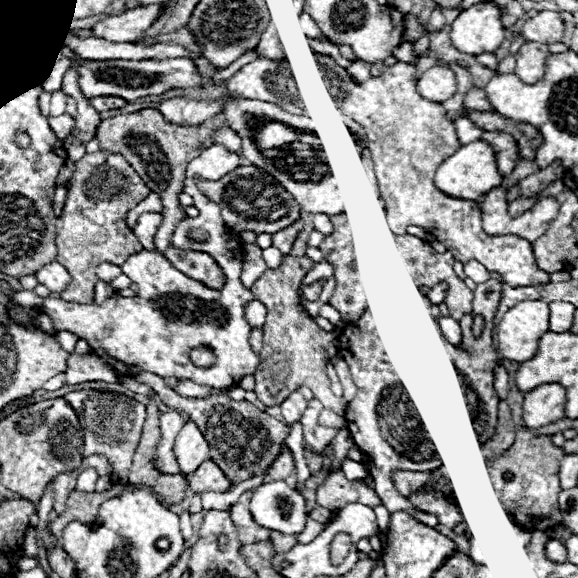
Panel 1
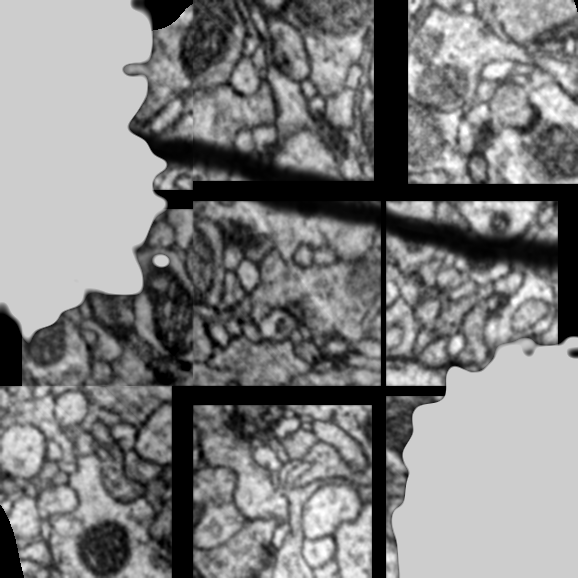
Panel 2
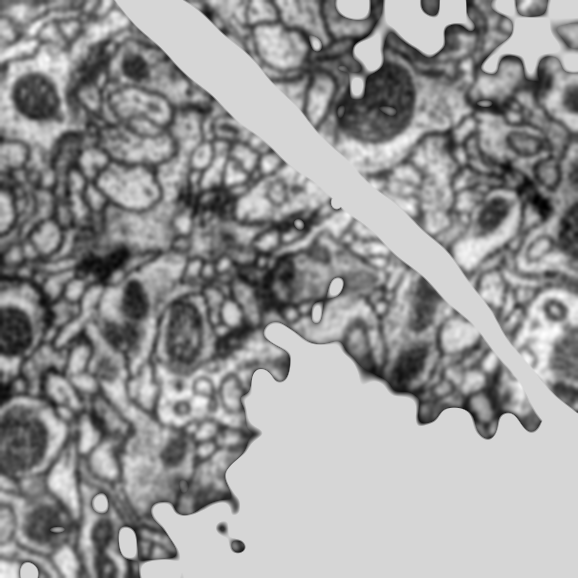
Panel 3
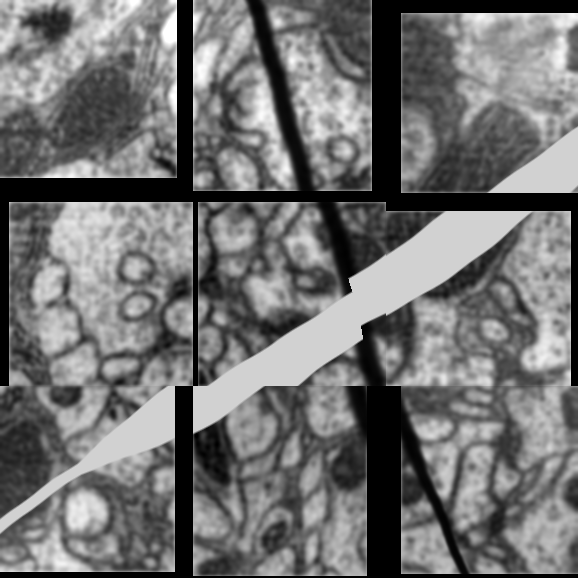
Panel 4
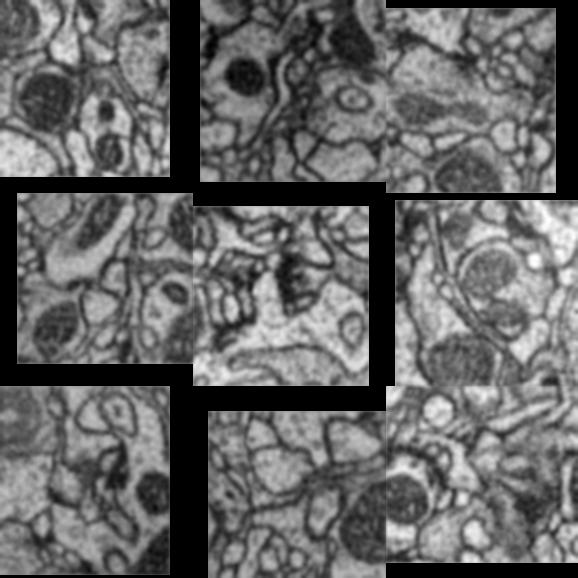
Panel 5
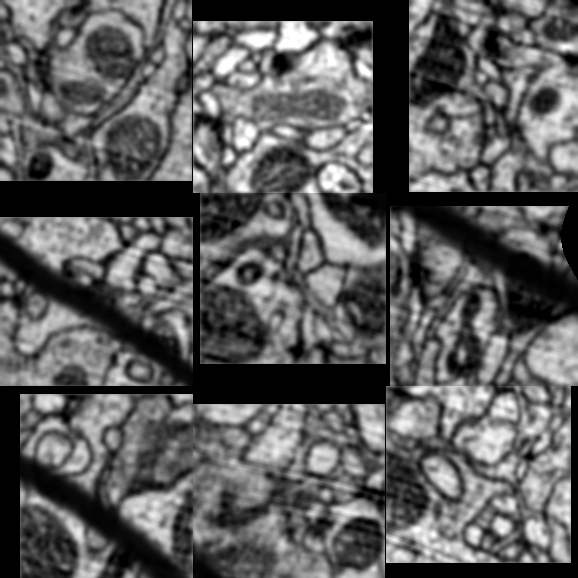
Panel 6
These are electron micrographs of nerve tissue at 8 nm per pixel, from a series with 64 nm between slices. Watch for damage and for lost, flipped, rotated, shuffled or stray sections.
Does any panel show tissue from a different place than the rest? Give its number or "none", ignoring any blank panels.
4

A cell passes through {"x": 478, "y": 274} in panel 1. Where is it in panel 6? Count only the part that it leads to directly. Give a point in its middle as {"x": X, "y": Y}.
{"x": 536, "y": 531}

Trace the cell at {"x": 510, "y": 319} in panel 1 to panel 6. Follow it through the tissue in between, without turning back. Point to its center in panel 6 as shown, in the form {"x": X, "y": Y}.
{"x": 486, "y": 442}

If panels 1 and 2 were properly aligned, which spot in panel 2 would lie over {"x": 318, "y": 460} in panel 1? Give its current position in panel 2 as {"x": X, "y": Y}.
{"x": 438, "y": 314}

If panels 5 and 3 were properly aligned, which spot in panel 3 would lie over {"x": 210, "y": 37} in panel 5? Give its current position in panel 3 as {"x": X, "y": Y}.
{"x": 1, "y": 58}

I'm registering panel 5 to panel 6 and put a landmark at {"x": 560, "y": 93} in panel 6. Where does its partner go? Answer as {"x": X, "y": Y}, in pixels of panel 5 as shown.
{"x": 230, "y": 71}

